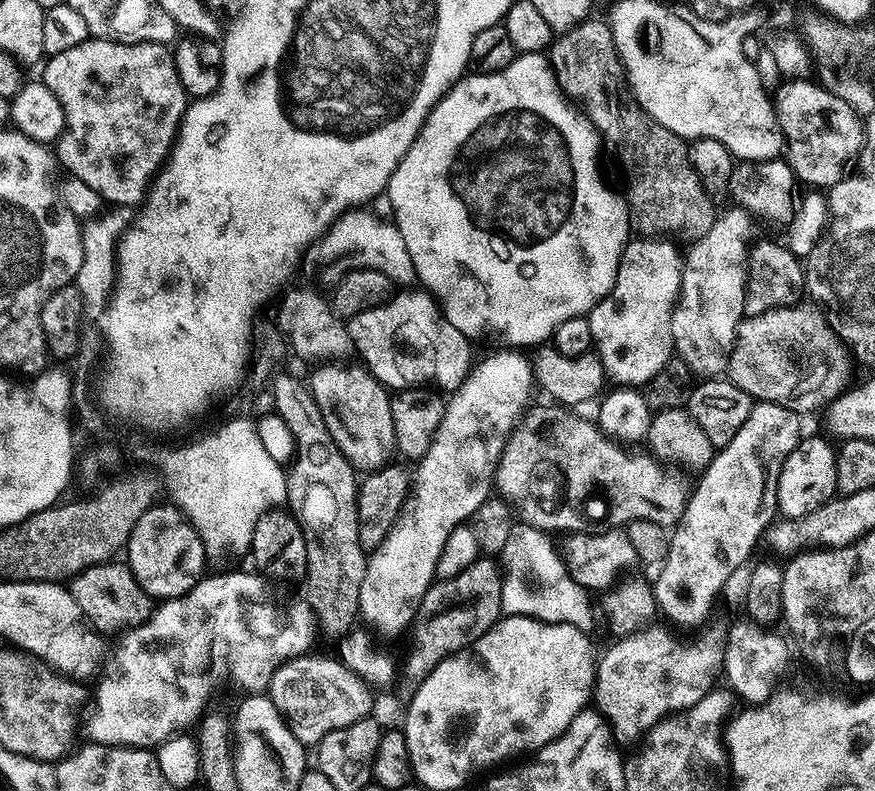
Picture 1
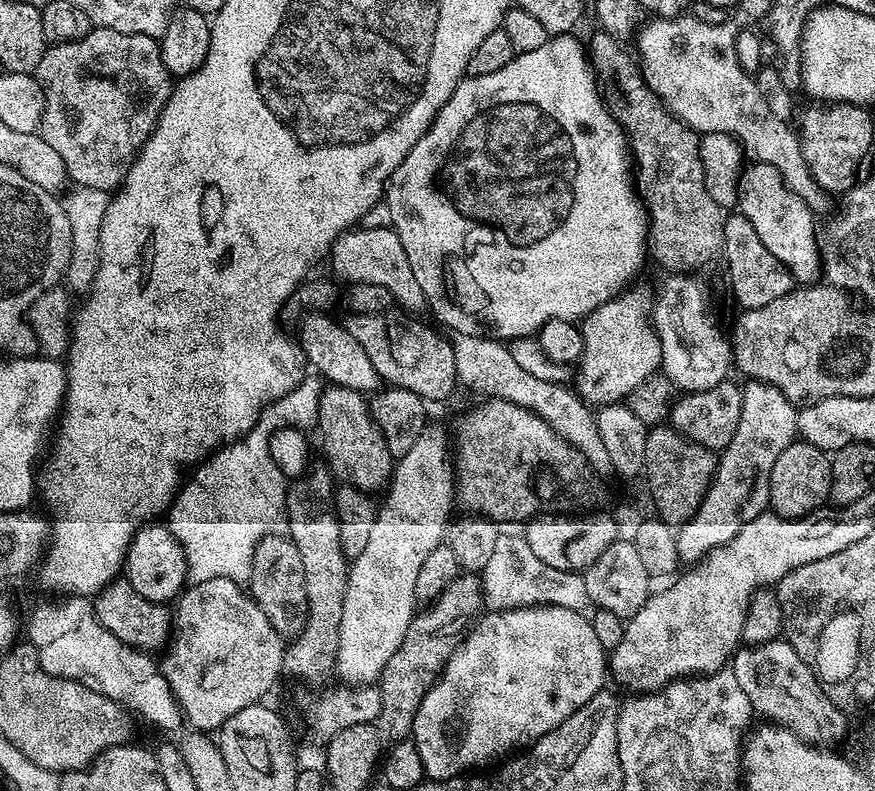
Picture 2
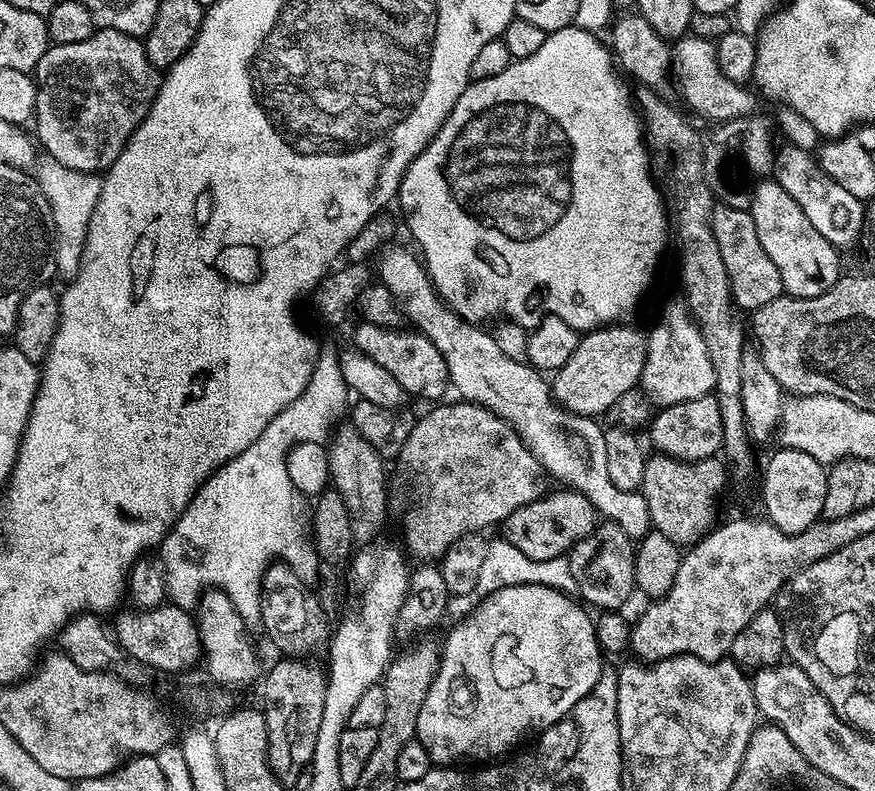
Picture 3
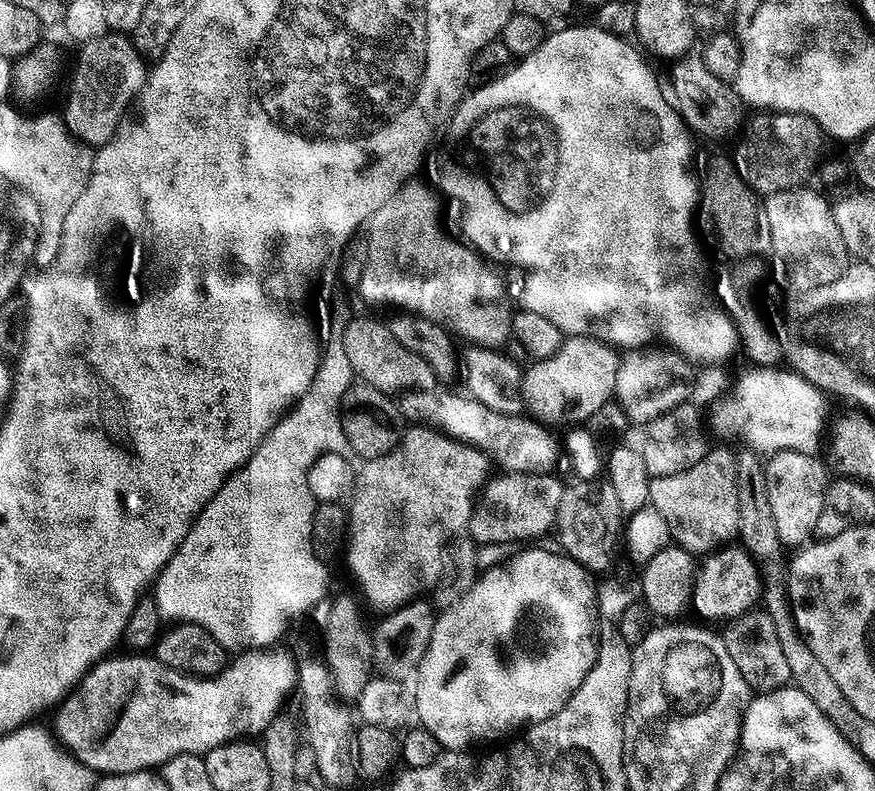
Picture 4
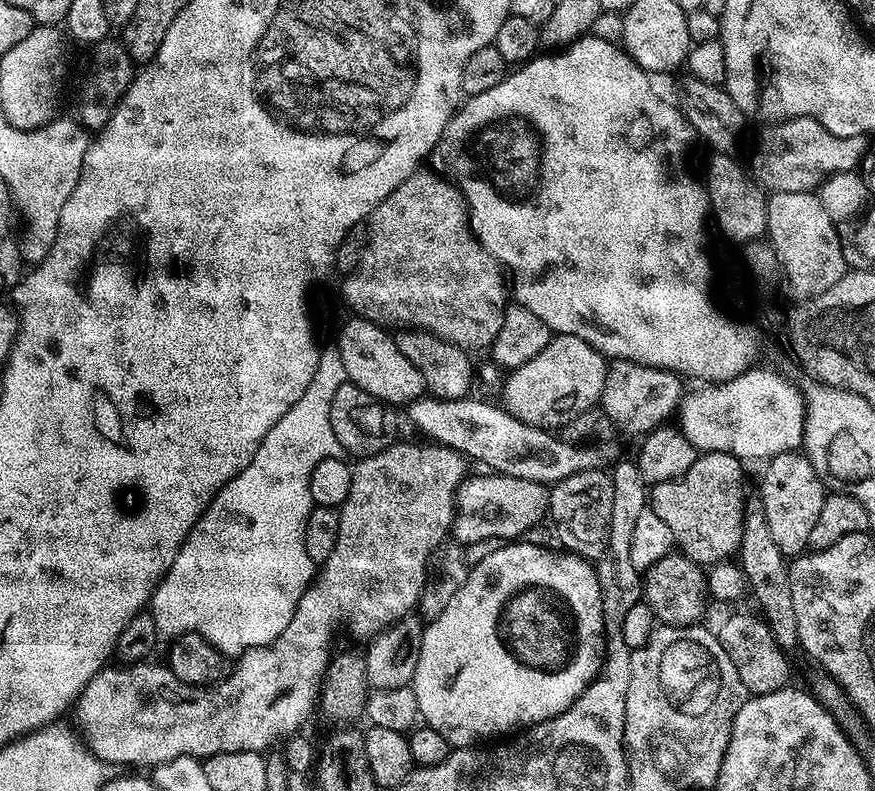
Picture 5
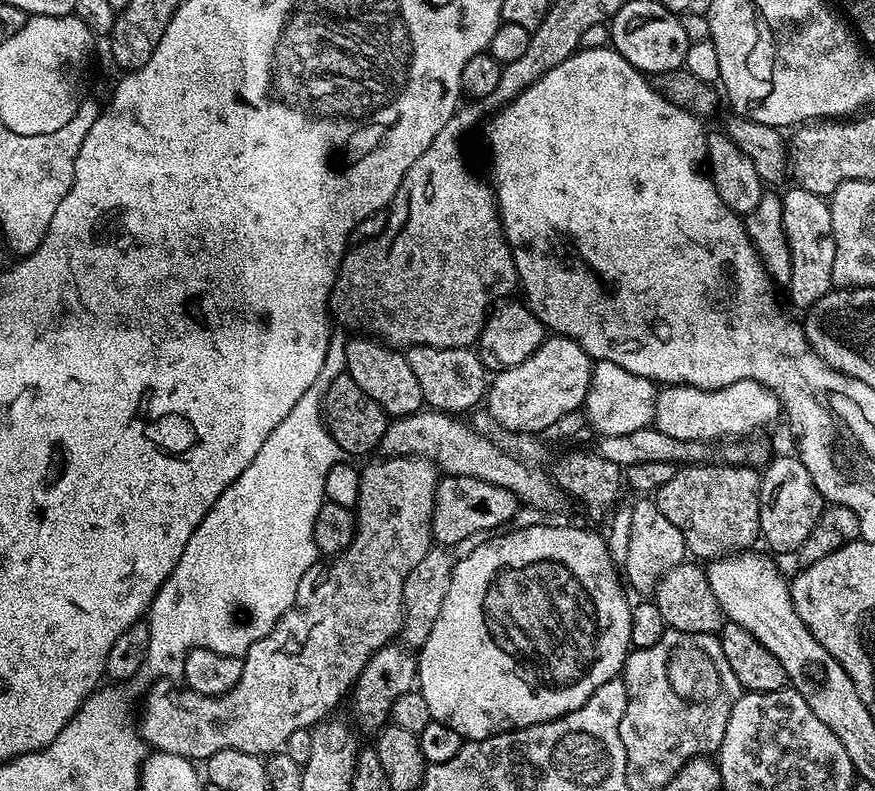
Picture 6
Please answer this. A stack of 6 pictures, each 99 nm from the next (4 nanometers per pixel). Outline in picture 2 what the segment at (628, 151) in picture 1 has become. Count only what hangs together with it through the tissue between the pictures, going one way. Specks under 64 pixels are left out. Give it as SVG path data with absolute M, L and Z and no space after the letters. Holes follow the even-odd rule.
M601 30L586 40L586 55L592 71L596 74L598 87L604 97L604 104L616 123L624 129L628 138L630 160L634 165L634 187L643 203L648 218L648 238L650 256L657 260L668 272L692 272L716 259L724 248L725 213L714 198L706 191L705 175L702 173L700 156L700 136L687 124L668 111L665 104L650 90L644 81L640 65L624 49L620 40Z

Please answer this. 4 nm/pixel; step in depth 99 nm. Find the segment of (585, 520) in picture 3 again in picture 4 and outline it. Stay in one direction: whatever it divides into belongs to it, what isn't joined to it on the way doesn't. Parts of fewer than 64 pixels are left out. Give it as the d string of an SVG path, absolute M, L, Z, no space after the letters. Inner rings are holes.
M504 474L501 476L501 480L496 481L492 486L489 485L488 505L482 509L479 507L472 517L470 536L477 545L508 544L511 540L536 540L539 536L546 535L551 528L553 531L557 527L560 509L565 503L566 497L564 497L564 488L560 485L560 480L556 474Z

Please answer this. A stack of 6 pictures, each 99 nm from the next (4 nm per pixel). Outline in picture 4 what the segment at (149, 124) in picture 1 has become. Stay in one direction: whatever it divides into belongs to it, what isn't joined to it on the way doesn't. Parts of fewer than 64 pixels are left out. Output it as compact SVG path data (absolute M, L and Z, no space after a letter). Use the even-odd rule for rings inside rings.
M105 34L79 45L80 53L72 64L68 97L64 100L62 119L71 136L85 146L110 143L129 115L128 107L137 103L150 71L140 51L124 34Z

